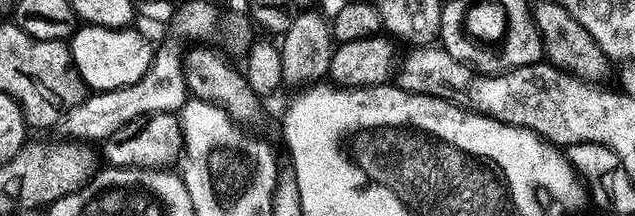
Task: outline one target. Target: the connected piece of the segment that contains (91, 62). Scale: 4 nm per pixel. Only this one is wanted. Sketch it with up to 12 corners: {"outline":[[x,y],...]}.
{"outline":[[79,27],[70,60],[87,89],[140,82],[155,49],[129,28]]}

